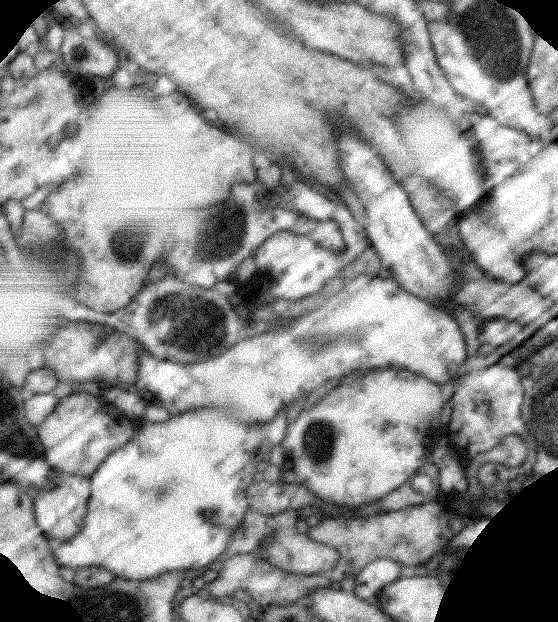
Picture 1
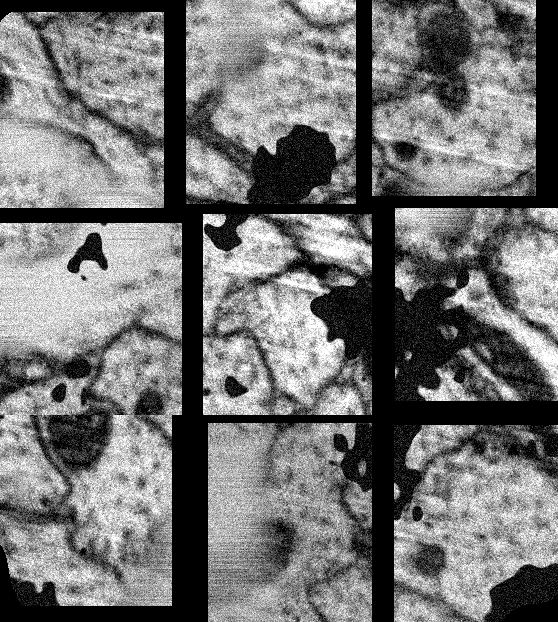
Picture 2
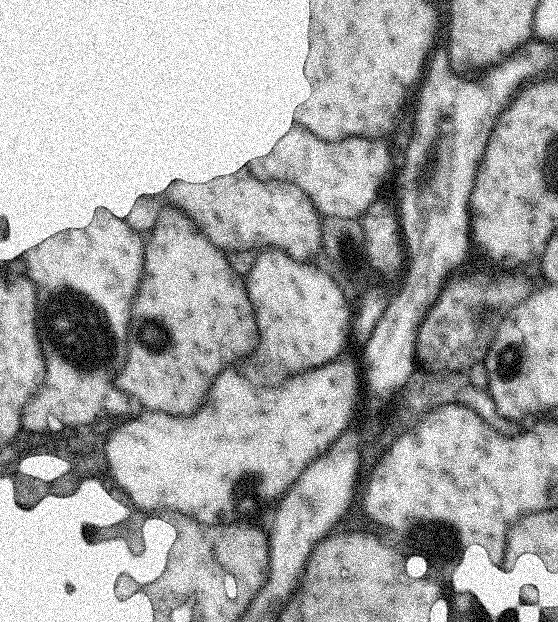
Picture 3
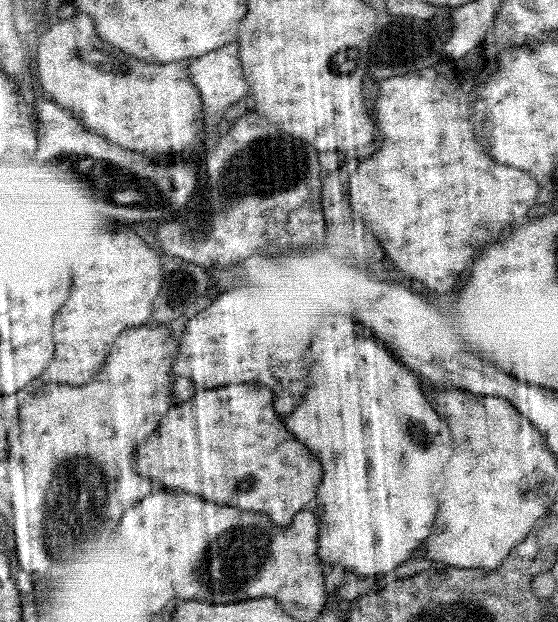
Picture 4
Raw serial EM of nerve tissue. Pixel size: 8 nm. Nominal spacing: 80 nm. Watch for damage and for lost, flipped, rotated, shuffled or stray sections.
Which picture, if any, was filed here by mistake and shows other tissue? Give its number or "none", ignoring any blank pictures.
1

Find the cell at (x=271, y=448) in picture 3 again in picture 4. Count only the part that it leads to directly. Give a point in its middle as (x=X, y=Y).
(x=367, y=421)

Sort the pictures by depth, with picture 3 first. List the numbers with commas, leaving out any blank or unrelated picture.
3, 2, 4

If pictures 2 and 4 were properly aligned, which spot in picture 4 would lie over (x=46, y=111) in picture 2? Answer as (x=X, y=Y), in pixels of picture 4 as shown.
(x=546, y=419)

